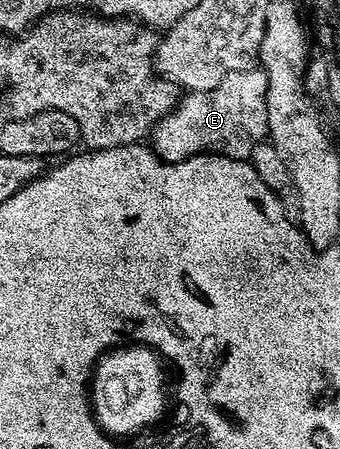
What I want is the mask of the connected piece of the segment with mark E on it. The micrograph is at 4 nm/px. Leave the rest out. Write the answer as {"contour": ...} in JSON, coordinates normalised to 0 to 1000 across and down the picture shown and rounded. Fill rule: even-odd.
{"contour":[[[688,158],[626,200],[547,207],[512,247],[453,278],[438,312],[447,336],[482,363],[526,363],[600,343],[729,354],[753,323],[782,310],[785,285],[785,207],[738,214],[738,249],[726,249],[726,169],[712,169],[709,158]],[[703,178],[715,178],[715,267],[703,267]]]}

